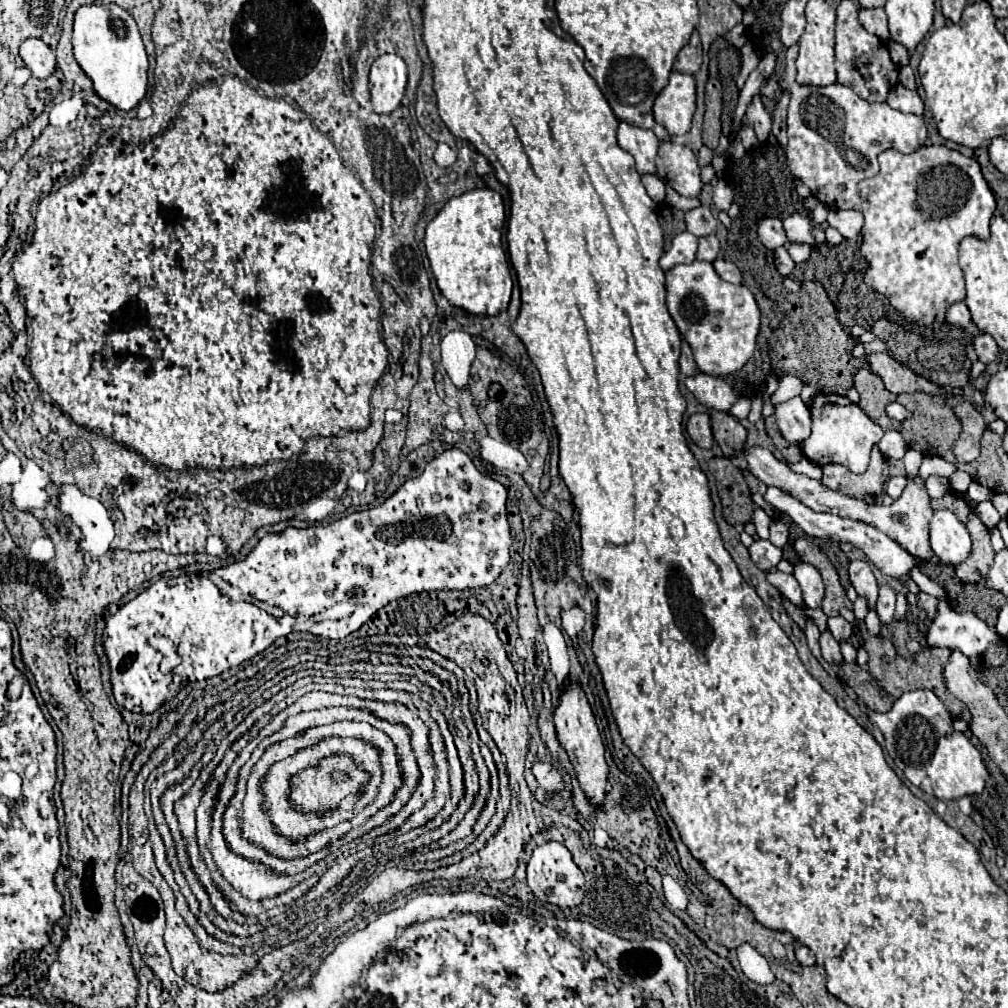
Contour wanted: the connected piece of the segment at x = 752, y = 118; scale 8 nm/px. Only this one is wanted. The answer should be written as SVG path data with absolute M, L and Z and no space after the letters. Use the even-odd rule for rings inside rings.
M755 95L751 105L747 107L747 121L749 125L755 129L755 135L759 141L767 141L767 137L771 135L771 117L769 113L765 111L763 103L761 103L761 97Z

